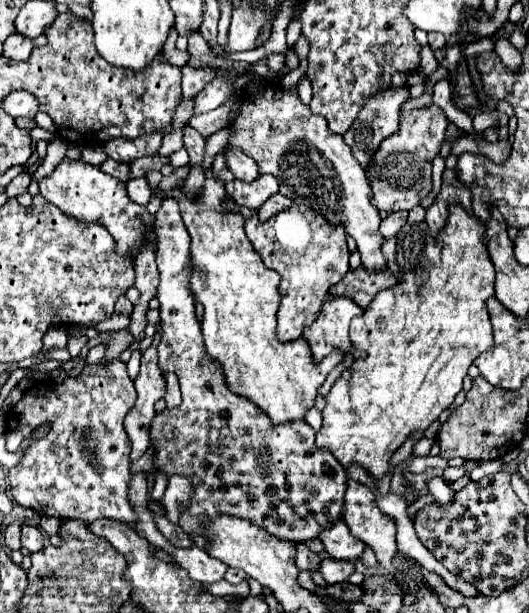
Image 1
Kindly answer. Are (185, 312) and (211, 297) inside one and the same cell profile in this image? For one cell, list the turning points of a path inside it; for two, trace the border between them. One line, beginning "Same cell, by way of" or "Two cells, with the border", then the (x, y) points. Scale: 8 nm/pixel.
Two cells, with the border (184, 223), (191, 239), (189, 286), (196, 300)

